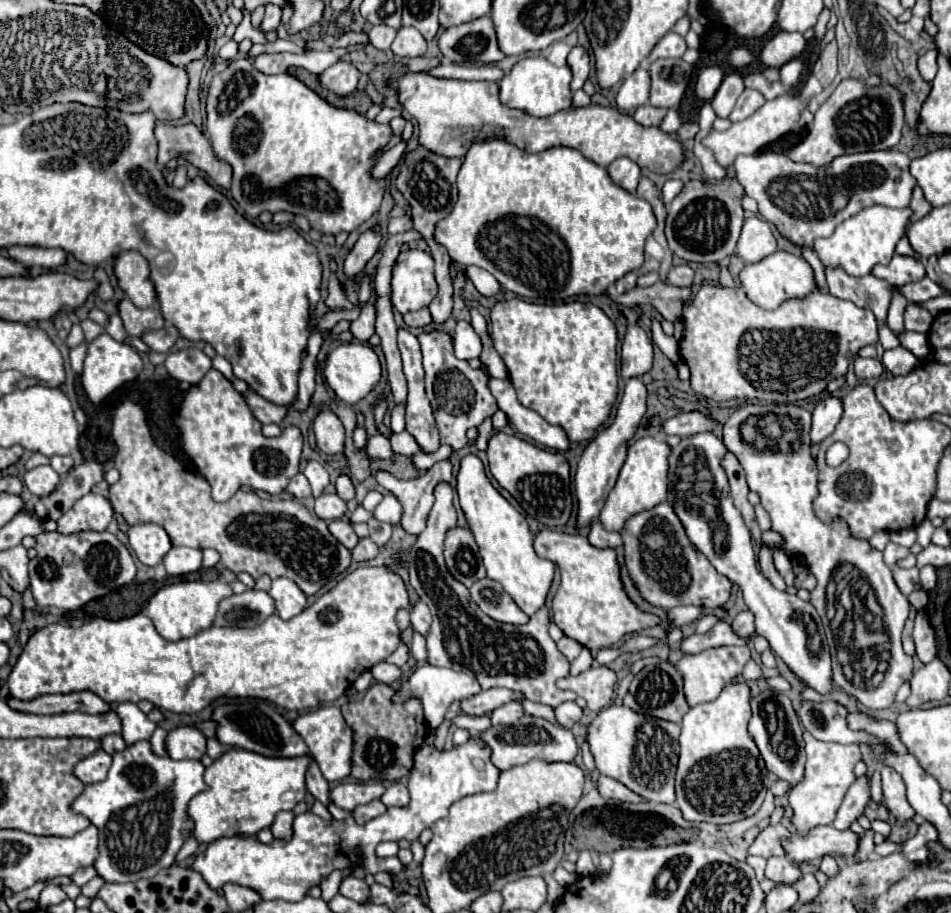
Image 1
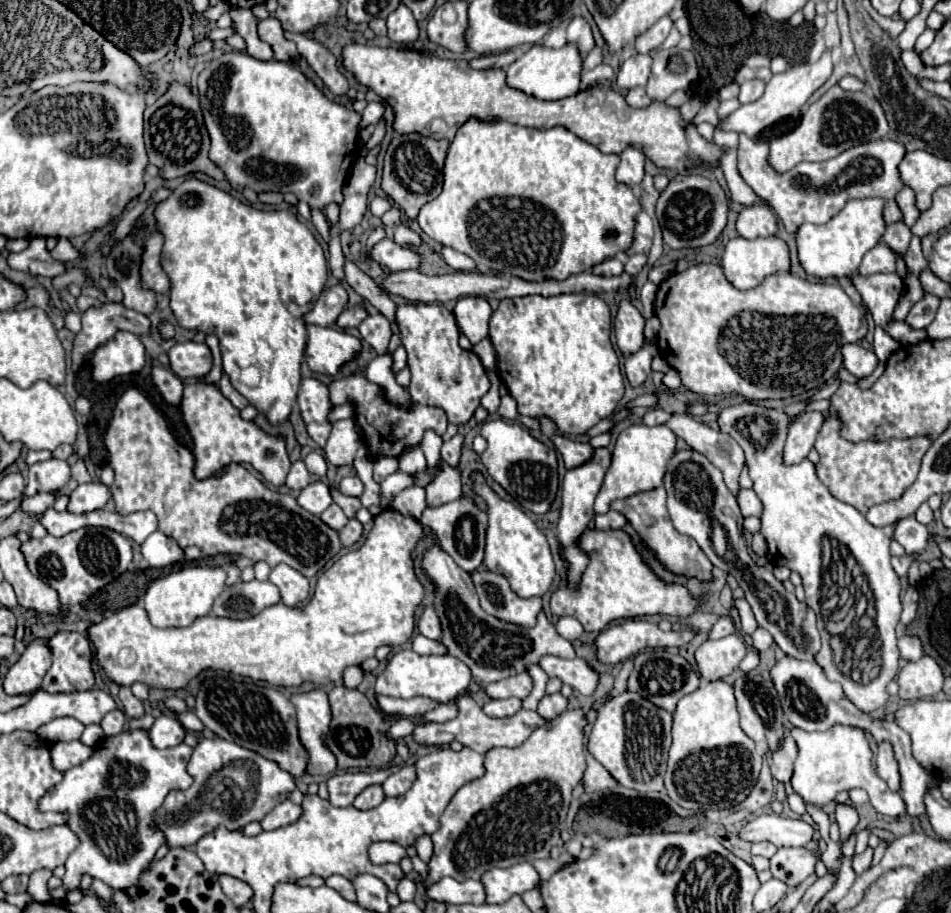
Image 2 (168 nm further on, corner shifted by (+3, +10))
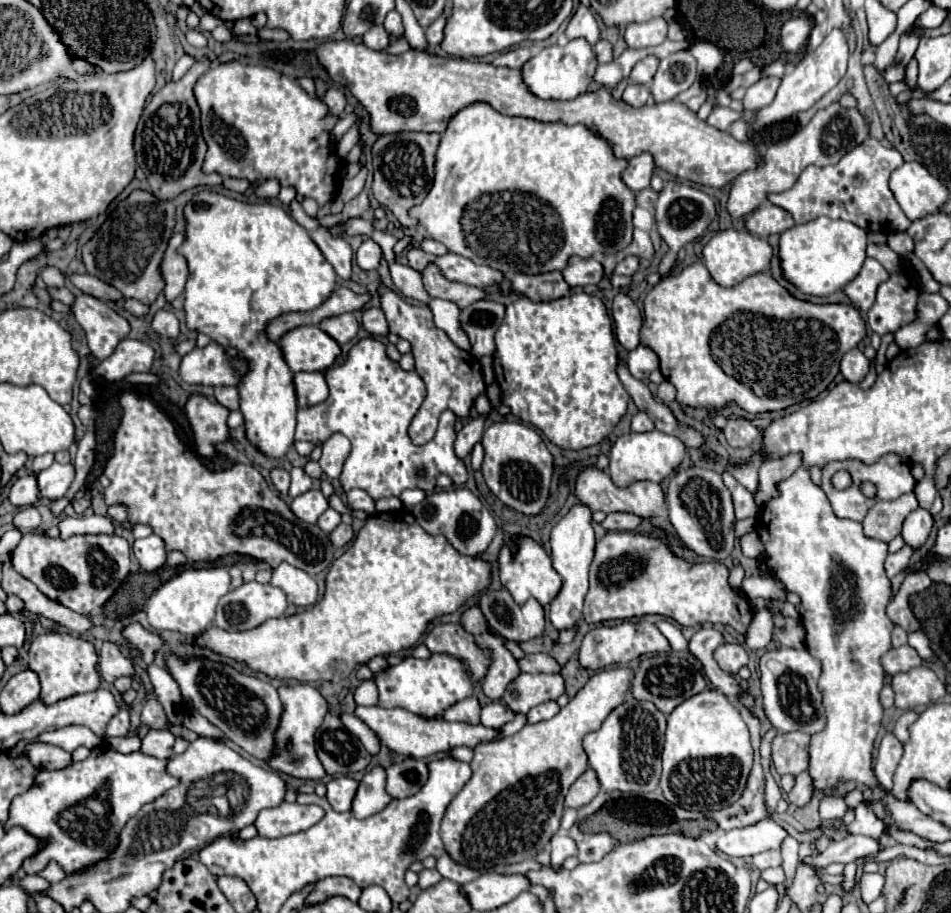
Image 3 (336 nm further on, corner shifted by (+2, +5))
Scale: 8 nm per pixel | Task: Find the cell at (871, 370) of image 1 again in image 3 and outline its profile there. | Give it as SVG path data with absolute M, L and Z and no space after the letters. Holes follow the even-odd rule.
M856 347L852 351L848 351L844 357L842 357L842 363L840 363L840 373L844 375L846 381L850 383L858 383L866 377L866 373L870 371L870 359L866 359L866 355Z

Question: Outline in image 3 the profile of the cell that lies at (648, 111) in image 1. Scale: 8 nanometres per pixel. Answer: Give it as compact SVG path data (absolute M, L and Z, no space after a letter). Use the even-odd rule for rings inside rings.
M630 83L622 95L622 101L626 101L628 105L632 107L642 107L650 101L650 89L646 85L636 85L636 83Z

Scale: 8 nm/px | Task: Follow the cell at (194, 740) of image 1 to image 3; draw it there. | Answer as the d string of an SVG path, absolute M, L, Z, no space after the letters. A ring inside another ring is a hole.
M150 729L150 733L142 739L142 747L140 751L144 755L152 755L158 759L168 759L174 755L172 747L174 747L176 737L168 731L168 729Z

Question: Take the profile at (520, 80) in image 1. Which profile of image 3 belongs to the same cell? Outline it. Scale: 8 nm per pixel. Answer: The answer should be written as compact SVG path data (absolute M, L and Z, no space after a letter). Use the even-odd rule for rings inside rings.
M574 39L568 41L568 45L558 47L546 47L538 55L534 55L526 65L522 67L522 81L534 93L542 99L574 99L588 91L588 85L592 83L594 71L598 67L598 61L594 57L594 51L586 39Z

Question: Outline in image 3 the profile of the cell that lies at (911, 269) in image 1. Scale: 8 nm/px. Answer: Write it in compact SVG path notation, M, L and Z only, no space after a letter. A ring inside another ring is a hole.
M868 257L860 269L860 273L848 283L848 287L844 287L844 293L848 293L850 301L860 307L862 311L868 311L874 303L876 297L876 289L880 283L884 283L888 279L888 271L882 267L880 261Z

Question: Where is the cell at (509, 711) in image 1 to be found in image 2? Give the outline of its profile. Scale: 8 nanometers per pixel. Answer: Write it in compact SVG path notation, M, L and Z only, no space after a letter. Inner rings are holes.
M505 698L505 700L489 700L483 706L483 712L491 718L507 718L521 710L521 700L517 698Z

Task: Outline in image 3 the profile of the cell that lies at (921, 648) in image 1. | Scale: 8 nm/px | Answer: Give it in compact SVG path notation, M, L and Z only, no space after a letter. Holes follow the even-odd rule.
M902 645L902 647L890 649L890 651L882 657L882 665L884 665L884 671L886 671L886 673L896 675L896 673L910 671L912 667L922 665L922 659L920 659L920 655L916 653L916 649L912 649L910 645Z

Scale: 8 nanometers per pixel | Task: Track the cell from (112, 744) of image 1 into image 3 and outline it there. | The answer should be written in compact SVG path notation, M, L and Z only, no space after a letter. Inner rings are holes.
M120 709L108 723L106 727L106 737L120 737L126 735L130 729L130 711L128 709Z

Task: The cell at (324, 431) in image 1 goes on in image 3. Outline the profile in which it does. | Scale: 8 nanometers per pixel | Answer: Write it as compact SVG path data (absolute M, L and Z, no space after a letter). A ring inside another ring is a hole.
M294 373L298 407L306 409L322 403L328 397L328 385L322 373Z

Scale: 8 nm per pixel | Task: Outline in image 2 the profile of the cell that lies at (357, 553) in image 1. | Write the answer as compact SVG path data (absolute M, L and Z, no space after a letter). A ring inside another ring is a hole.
M351 518L351 520L339 530L339 538L341 538L341 544L343 544L345 548L353 546L353 544L361 538L361 534L363 534L363 526L361 526L355 518Z

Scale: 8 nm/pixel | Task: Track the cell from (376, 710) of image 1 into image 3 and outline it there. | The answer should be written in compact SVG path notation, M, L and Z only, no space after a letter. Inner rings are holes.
M332 711L326 713L324 723L316 733L316 753L330 775L364 771L372 761L372 755L366 751L360 739L352 735L342 723L340 715Z

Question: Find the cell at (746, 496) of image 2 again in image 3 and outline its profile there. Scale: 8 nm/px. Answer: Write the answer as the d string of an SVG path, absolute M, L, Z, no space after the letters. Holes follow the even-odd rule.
M728 471L722 473L726 487L732 493L734 499L734 511L736 511L736 519L746 519L746 517L756 517L758 515L758 505L754 505L754 497L750 495L750 491L746 487L742 487Z

